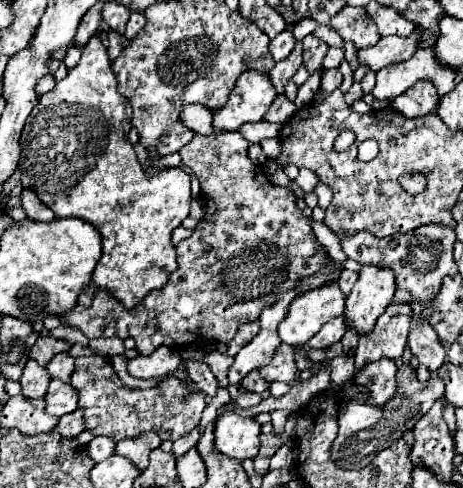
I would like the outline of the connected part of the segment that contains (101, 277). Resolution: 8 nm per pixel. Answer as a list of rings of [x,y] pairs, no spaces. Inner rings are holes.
[[[94,34],[90,38],[90,42],[82,48],[82,58],[80,62],[68,70],[68,76],[60,82],[56,82],[54,90],[44,94],[40,98],[40,102],[34,106],[30,118],[26,120],[26,126],[24,126],[24,132],[22,132],[22,156],[20,156],[20,162],[18,162],[18,170],[22,172],[22,186],[24,188],[30,188],[46,206],[50,206],[54,210],[54,214],[58,218],[82,218],[82,220],[88,220],[92,222],[100,236],[102,236],[102,258],[100,262],[96,264],[94,268],[94,274],[92,274],[92,280],[98,288],[104,288],[108,290],[118,302],[124,304],[124,308],[132,310],[136,304],[140,304],[142,298],[146,298],[146,294],[152,290],[152,288],[162,288],[166,282],[168,282],[168,276],[178,268],[176,264],[176,254],[174,254],[174,246],[172,246],[172,232],[182,224],[182,220],[188,216],[190,212],[190,200],[192,200],[192,194],[190,194],[190,176],[182,170],[182,168],[166,168],[162,170],[160,174],[146,174],[136,158],[136,152],[134,152],[134,146],[128,142],[128,130],[132,128],[132,106],[128,102],[128,98],[124,98],[120,92],[118,92],[118,86],[116,86],[116,78],[114,78],[114,72],[112,72],[112,66],[110,66],[110,58],[108,58],[108,52],[106,48],[102,46],[100,42],[100,36]]]

